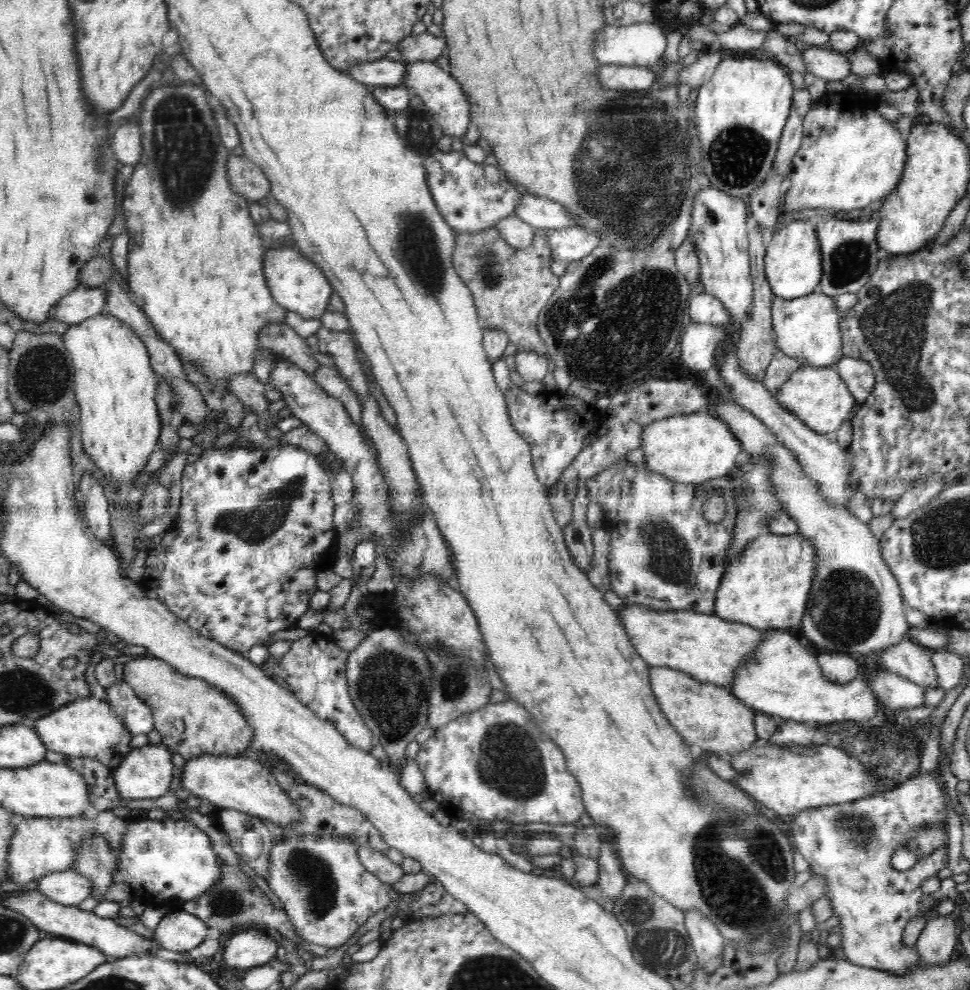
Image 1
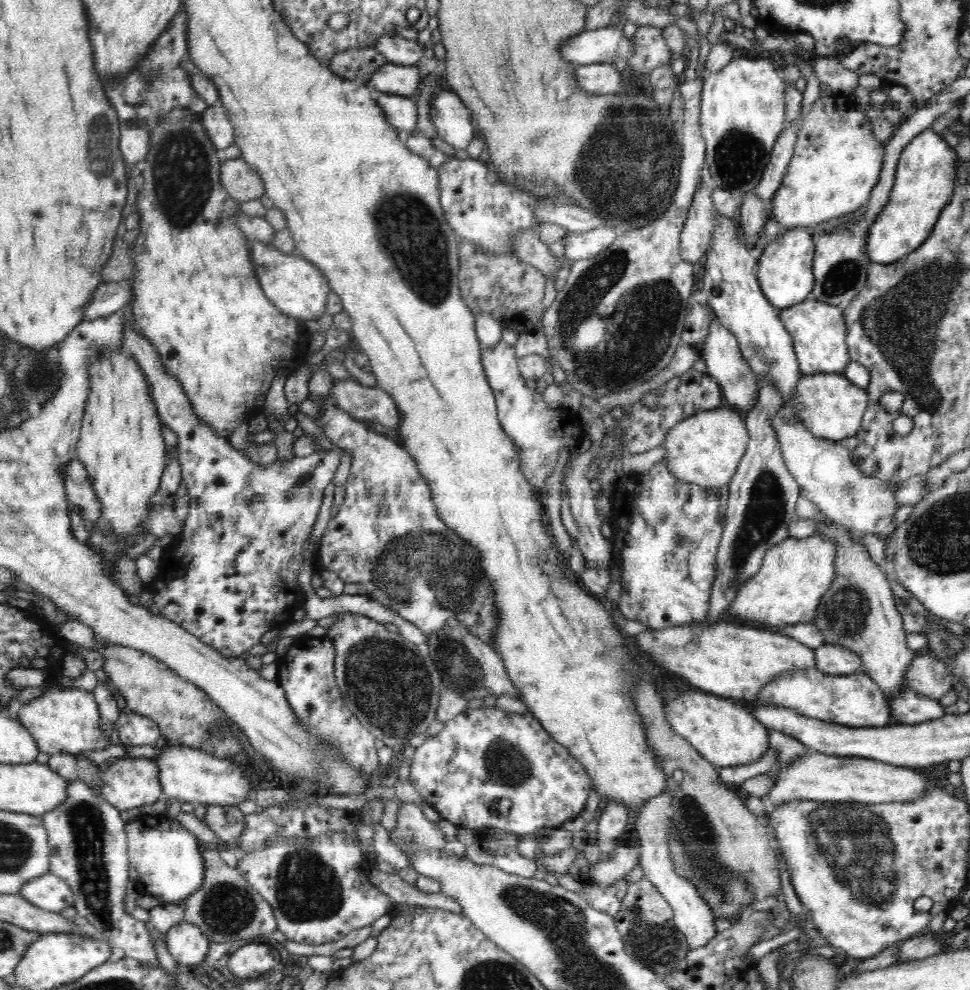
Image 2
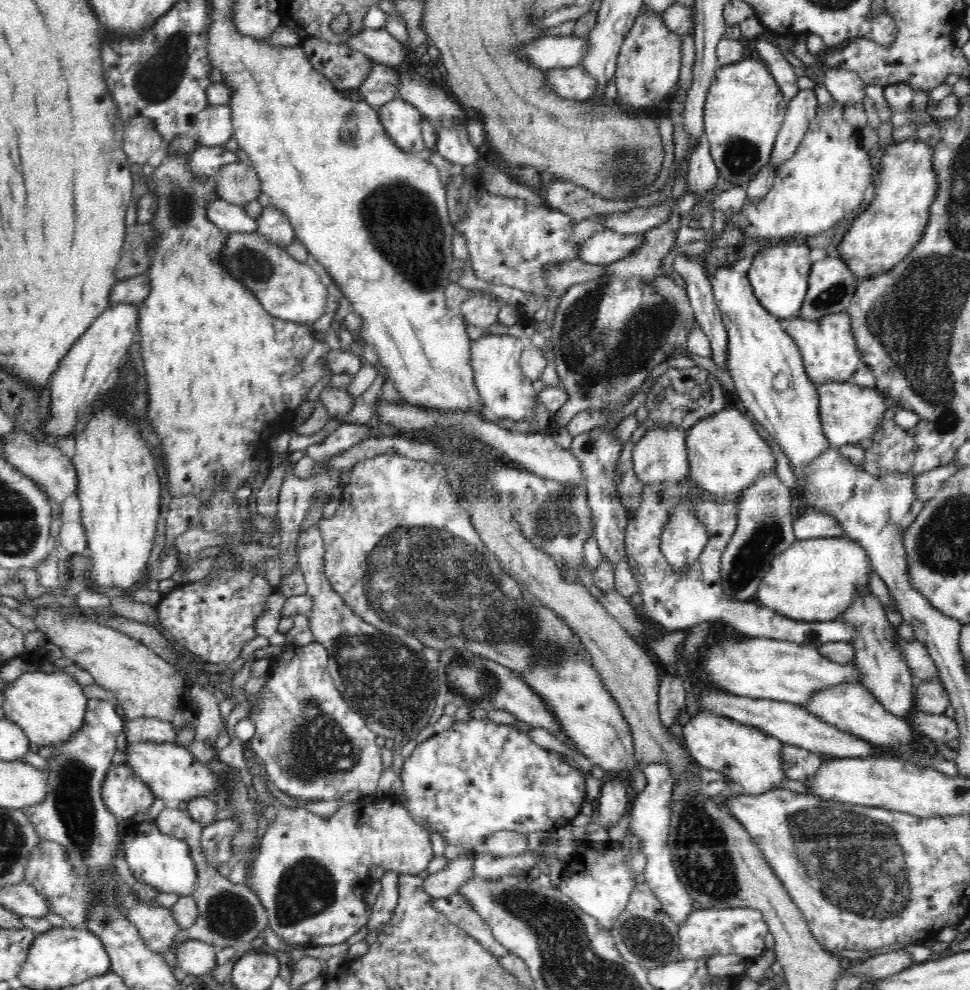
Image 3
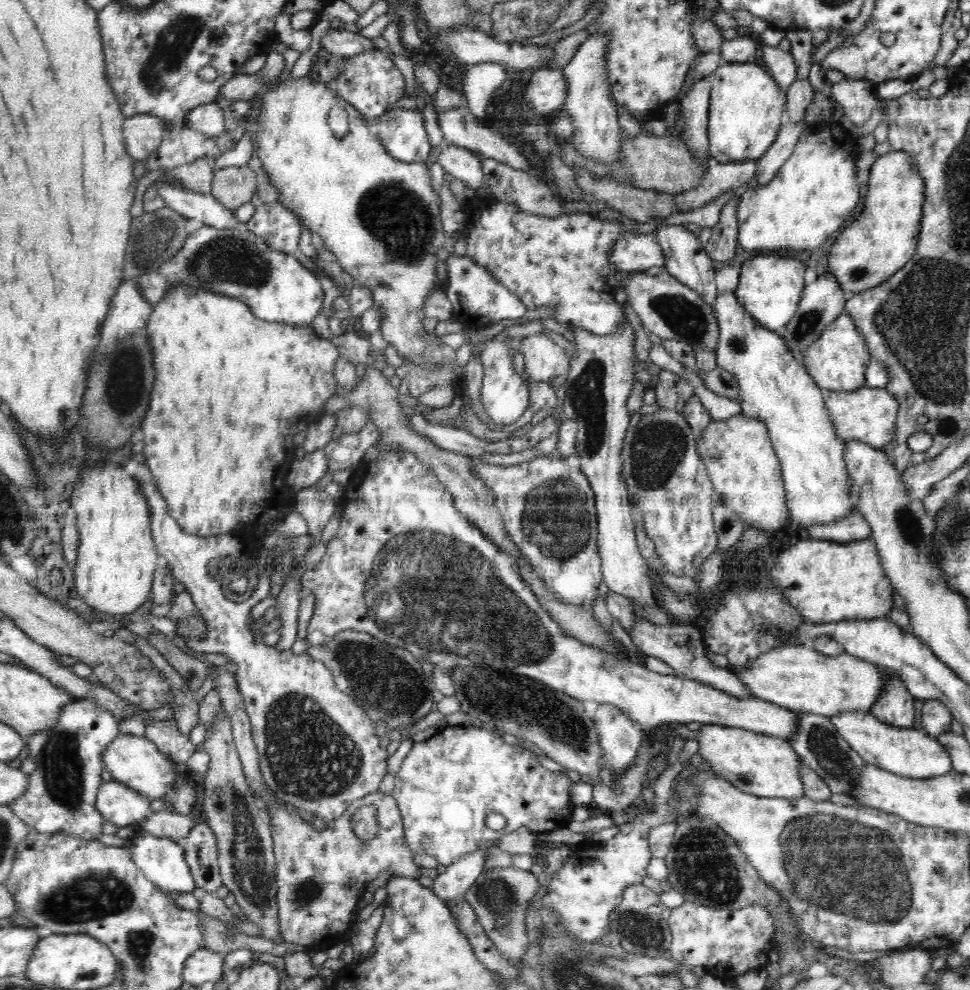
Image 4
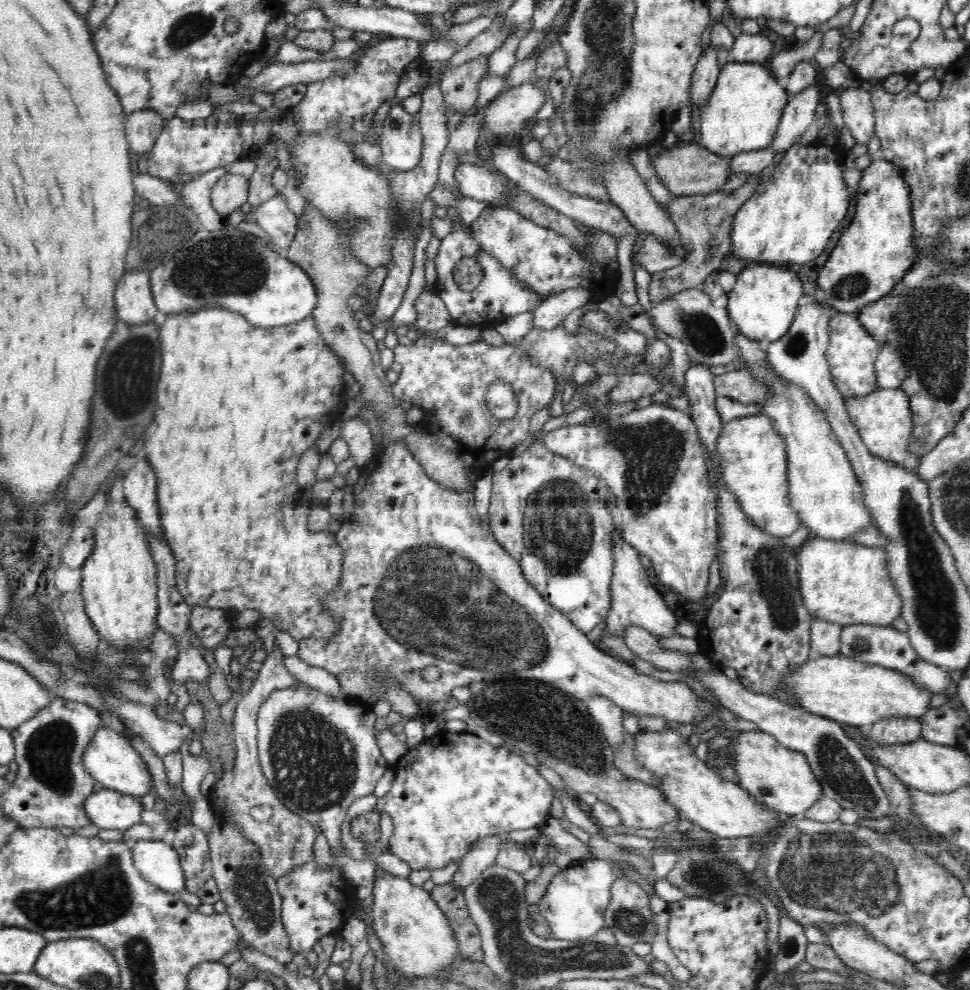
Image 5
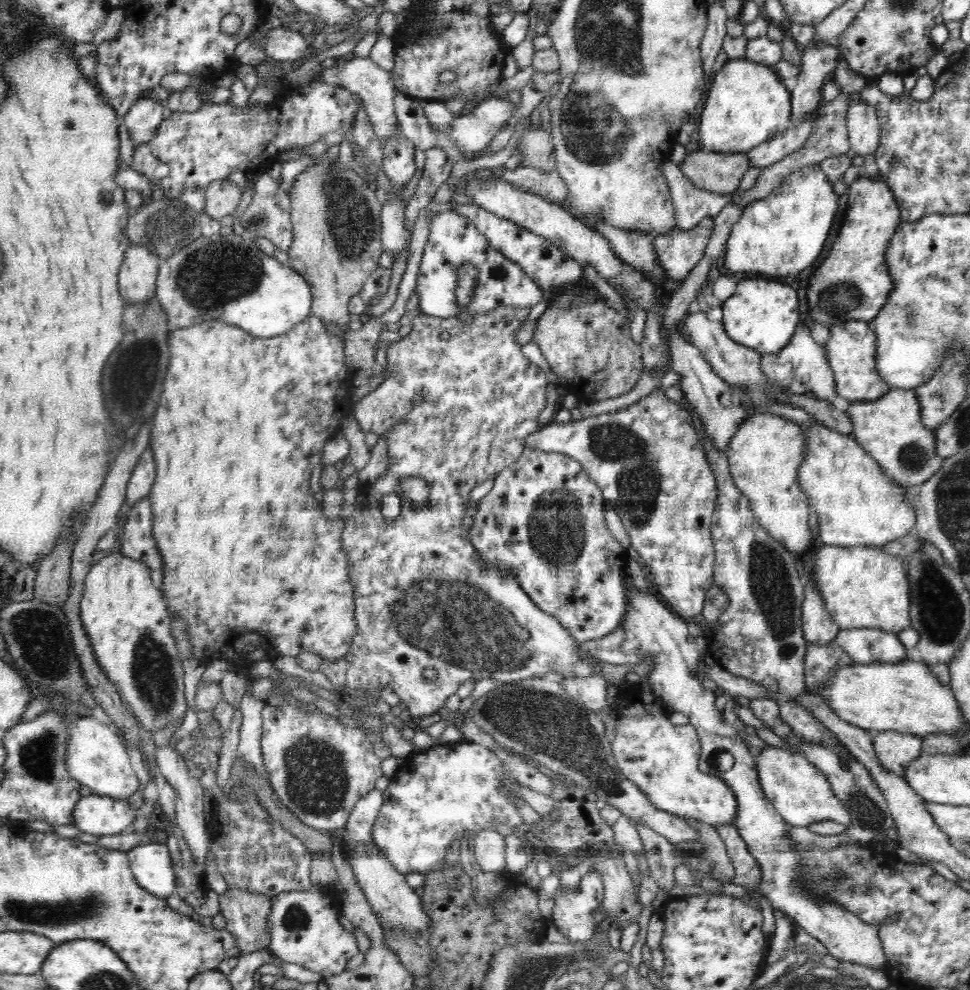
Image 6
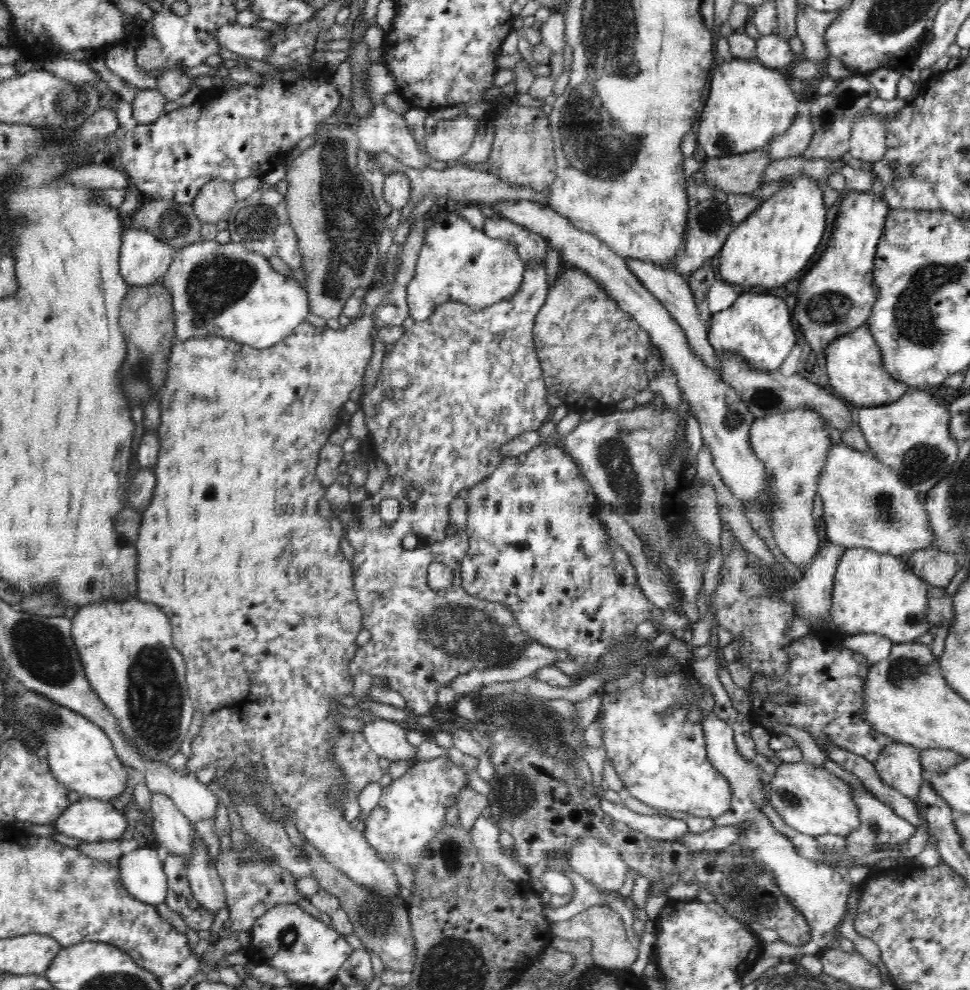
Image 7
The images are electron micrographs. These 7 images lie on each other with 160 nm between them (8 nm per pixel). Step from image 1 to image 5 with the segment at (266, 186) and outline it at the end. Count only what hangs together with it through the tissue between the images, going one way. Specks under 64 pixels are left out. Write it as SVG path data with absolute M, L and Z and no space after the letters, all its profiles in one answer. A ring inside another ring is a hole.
M227 173L213 186L211 205L226 218L246 202L249 180L243 175Z

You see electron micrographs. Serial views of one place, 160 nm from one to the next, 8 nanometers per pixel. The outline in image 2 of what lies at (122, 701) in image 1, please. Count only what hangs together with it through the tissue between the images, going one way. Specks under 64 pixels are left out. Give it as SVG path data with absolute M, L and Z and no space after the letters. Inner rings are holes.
M121 704L119 710L117 726L120 744L127 746L155 745L161 732L151 717L142 716L127 708L125 704Z

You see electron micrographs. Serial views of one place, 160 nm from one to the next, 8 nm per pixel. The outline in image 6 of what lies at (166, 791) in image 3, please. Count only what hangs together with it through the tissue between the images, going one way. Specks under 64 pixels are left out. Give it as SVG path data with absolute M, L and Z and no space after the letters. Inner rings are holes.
M77 716L67 726L67 733L69 739L65 752L65 767L72 779L80 782L80 785L88 787L92 794L100 794L118 800L126 800L138 790L140 784L132 769L127 746L124 739L117 734L114 725L103 724L93 716Z

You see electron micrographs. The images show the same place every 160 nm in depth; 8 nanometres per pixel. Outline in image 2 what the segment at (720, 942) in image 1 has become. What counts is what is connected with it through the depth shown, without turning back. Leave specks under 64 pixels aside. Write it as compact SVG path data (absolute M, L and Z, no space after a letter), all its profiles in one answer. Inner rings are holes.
M664 792L656 798L650 798L638 812L636 821L629 828L636 832L640 840L639 865L642 866L643 874L672 906L674 912L674 924L680 932L684 933L690 949L695 949L712 940L717 935L719 924L706 901L702 899L692 882L684 880L676 873L674 861L672 861L669 839L671 838L670 822L671 797Z

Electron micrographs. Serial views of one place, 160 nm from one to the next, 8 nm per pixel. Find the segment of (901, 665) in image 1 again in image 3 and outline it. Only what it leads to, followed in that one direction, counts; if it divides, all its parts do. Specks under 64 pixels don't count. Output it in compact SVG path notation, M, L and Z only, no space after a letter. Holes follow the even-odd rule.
M940 678L916 683L914 704L924 714L944 714L950 704L950 699Z

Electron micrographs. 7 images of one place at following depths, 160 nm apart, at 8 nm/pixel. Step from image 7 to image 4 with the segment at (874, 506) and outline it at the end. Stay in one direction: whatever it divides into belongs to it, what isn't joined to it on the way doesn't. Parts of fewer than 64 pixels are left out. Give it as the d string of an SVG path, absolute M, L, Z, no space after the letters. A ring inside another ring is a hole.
M736 292L725 293L716 299L715 314L719 323L719 342L715 353L717 367L730 372L740 387L738 400L742 405L742 414L760 419L767 426L770 441L781 464L786 504L790 522L797 526L814 526L814 524L832 524L851 514L850 498L851 478L846 470L843 457L843 442L836 433L825 405L826 391L821 389L807 372L802 361L794 359L787 349L784 338L776 331L764 329L744 311L738 303Z

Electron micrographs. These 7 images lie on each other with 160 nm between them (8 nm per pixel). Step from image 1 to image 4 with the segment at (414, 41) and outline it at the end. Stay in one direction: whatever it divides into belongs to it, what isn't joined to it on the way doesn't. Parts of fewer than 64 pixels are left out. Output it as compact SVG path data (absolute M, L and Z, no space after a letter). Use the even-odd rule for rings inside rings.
M345 29L328 30L321 38L320 46L331 52L334 58L351 57L375 48L371 39Z

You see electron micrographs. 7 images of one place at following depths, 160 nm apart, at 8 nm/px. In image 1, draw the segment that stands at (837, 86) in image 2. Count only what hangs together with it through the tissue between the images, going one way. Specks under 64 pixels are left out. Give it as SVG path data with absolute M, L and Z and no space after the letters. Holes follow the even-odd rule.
M825 46L802 47L806 70L824 80L842 80L851 73L850 63L843 53Z

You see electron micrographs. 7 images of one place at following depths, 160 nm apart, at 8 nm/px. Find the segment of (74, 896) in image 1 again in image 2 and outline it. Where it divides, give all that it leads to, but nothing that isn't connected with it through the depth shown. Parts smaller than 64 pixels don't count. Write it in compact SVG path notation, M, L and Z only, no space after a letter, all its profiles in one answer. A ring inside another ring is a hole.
M48 872L25 882L18 893L24 900L41 910L58 913L68 906L73 906L72 891L63 878Z

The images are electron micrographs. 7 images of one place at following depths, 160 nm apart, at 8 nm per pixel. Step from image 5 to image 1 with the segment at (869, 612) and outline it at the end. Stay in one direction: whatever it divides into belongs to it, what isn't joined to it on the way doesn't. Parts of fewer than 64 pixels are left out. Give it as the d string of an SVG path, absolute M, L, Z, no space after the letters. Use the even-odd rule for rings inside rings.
M760 534L732 560L720 581L714 614L728 621L753 626L761 631L788 629L802 622L812 581L817 574L816 549L812 541L796 534Z

